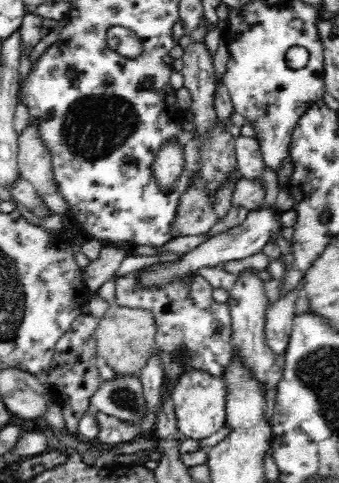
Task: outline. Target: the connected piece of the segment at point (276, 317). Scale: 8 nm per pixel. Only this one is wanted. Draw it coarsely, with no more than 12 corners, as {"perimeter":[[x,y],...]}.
{"perimeter":[[303,281],[269,304],[264,336],[277,355],[287,351]]}

